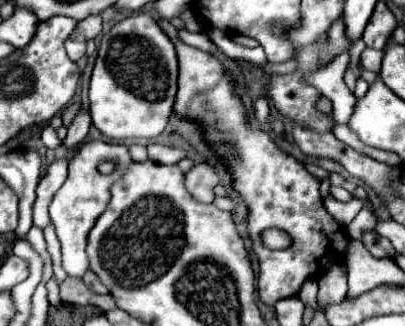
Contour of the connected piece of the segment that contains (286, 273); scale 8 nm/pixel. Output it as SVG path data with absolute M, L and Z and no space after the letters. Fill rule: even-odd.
M159 20L159 24L163 30L167 30L167 36L173 38L175 48L177 48L177 56L179 56L179 90L177 90L177 100L175 100L175 112L183 118L195 120L201 126L205 138L211 142L211 146L217 150L217 154L229 166L229 170L235 178L235 190L249 204L247 224L249 224L249 234L255 244L253 246L255 254L259 258L259 280L257 280L259 296L267 306L273 306L275 302L279 302L283 298L299 294L303 282L309 276L321 274L331 262L335 262L335 258L341 256L345 250L347 236L343 234L343 228L323 208L323 202L319 196L319 180L315 176L311 176L301 162L297 162L293 156L285 154L283 150L279 150L275 146L273 138L269 138L269 134L265 130L247 122L245 108L243 108L241 100L237 98L237 94L233 94L233 84L229 82L221 62L217 58L213 58L209 52L203 52L199 48L193 48L193 46L179 42L175 26L171 26L167 20ZM269 228L285 230L293 238L293 246L289 246L285 250L265 248L263 242L259 240L259 234Z

